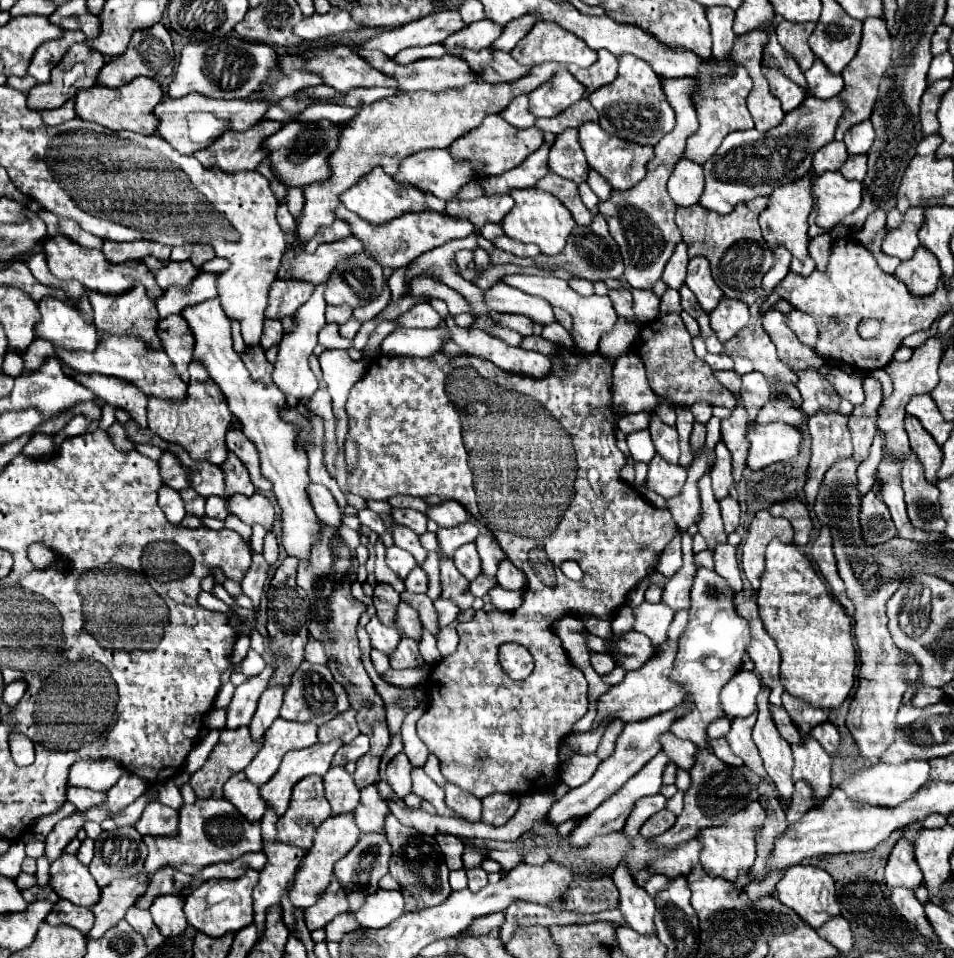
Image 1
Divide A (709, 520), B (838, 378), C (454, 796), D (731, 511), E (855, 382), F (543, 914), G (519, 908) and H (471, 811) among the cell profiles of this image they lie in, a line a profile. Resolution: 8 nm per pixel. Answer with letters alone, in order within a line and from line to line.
A
B E
C H
D
F G

